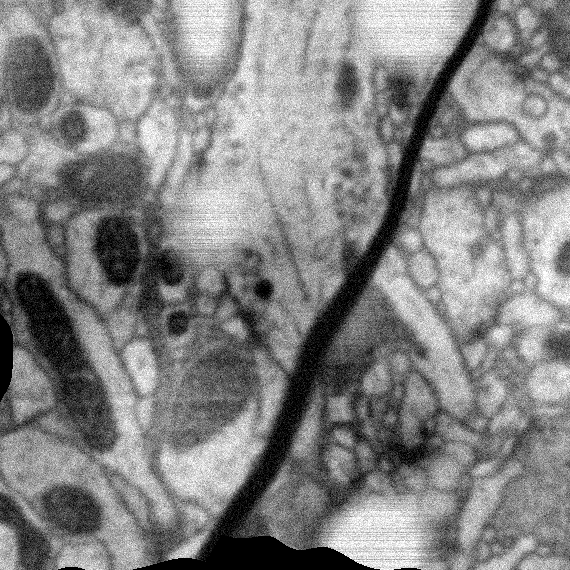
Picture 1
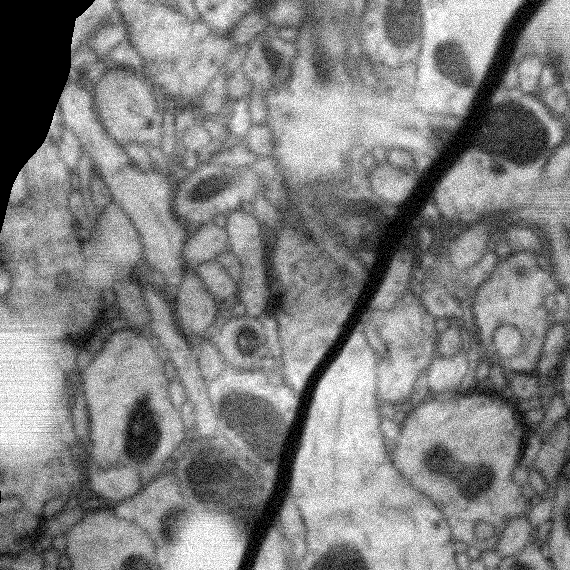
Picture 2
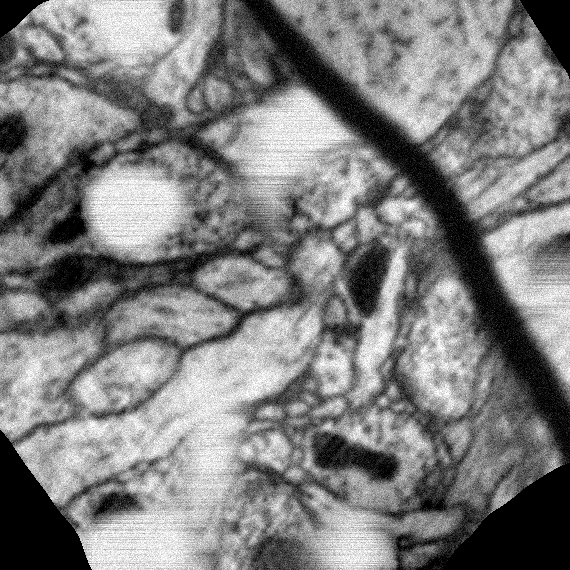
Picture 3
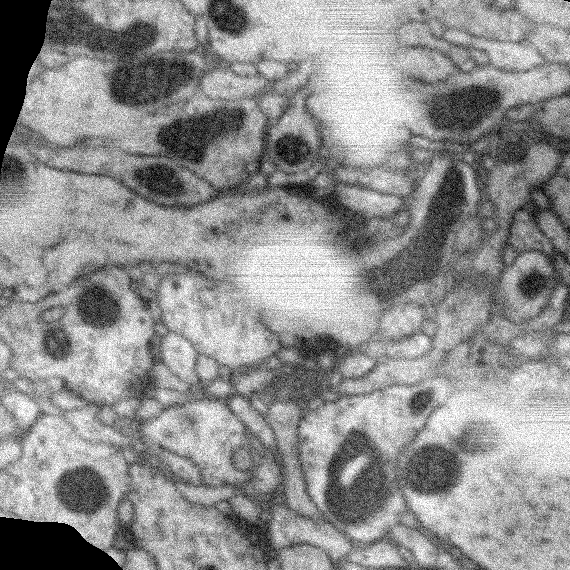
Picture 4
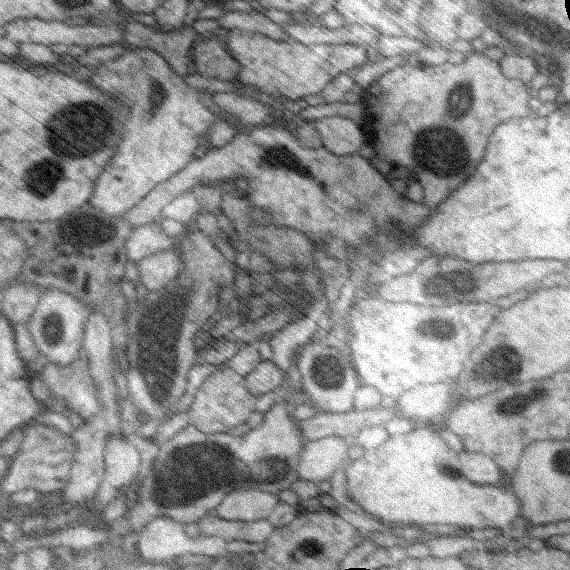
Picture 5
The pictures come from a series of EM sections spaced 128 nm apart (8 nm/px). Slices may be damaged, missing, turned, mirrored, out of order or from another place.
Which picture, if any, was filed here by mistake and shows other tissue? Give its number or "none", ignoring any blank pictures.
3

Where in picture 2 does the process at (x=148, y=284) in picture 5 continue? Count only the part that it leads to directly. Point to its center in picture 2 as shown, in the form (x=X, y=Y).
(x=391, y=183)

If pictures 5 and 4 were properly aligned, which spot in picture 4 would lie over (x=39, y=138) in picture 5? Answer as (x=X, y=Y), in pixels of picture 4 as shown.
(x=458, y=476)

